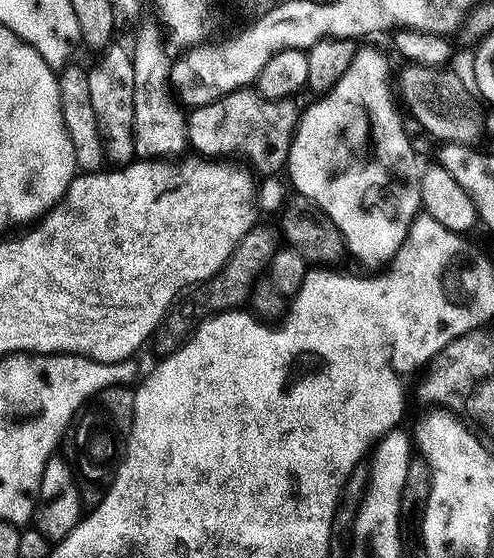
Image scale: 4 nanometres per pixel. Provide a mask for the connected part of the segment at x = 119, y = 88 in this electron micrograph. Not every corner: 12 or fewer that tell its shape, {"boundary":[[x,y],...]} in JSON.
{"boundary":[[113,44],[87,67],[90,100],[117,167],[136,158],[136,63]]}

